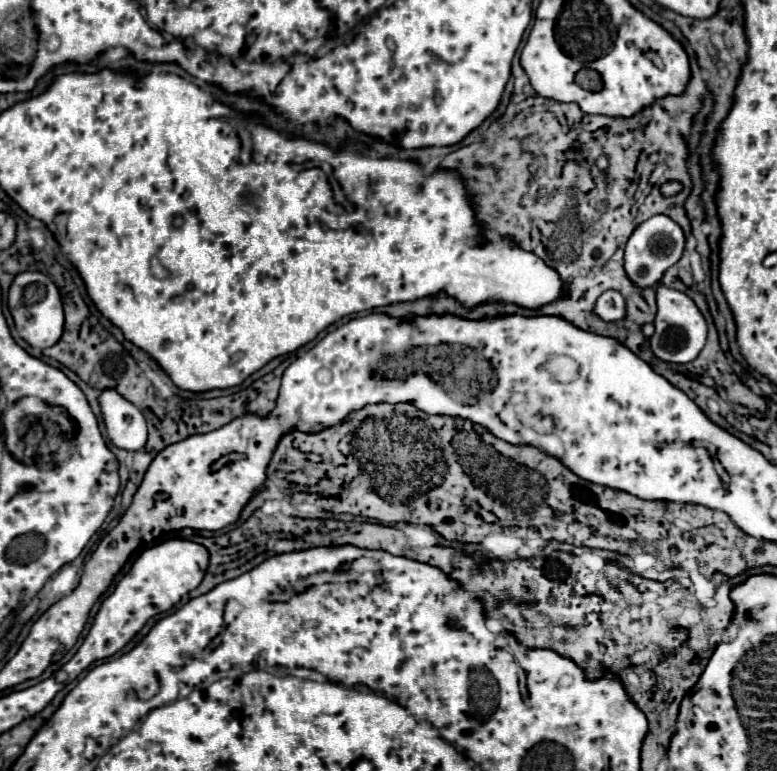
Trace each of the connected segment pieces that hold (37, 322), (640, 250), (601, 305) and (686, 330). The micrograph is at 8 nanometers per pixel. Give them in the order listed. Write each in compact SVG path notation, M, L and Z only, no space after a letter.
M22 272L14 278L10 292L8 292L8 308L14 318L18 334L32 346L32 348L50 348L54 346L64 330L64 310L60 302L58 288L54 282L42 272Z
M656 214L644 224L640 224L638 230L634 230L634 234L630 236L630 240L626 244L626 254L624 254L626 274L640 288L654 286L658 282L658 278L664 274L664 270L680 260L682 250L684 250L682 228L668 216Z
M610 290L610 292L602 292L600 294L594 312L606 322L614 322L614 320L620 320L624 316L624 308L626 306L624 306L622 294Z
M660 286L658 288L658 314L656 314L654 326L651 323L646 324L643 328L645 336L651 336L653 333L654 336L650 338L652 352L660 360L686 364L686 362L692 362L700 354L700 350L704 348L708 326L706 326L706 320L704 320L702 312L698 310L698 306L694 304L692 298L688 298L684 292Z

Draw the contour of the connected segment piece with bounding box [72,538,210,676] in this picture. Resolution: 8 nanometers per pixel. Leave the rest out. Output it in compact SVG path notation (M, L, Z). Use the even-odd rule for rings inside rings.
M170 538L152 548L146 548L134 560L130 572L116 584L116 590L102 602L88 636L84 638L78 652L74 654L74 660L78 660L72 662L74 674L78 676L92 662L104 660L116 654L118 650L122 650L146 624L148 618L170 610L184 594L194 590L206 574L208 560L210 560L210 552L202 544L182 538Z

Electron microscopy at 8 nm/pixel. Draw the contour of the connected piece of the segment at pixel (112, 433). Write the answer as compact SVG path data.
M106 388L98 396L108 438L126 450L138 450L146 444L146 420L142 412L114 388Z

